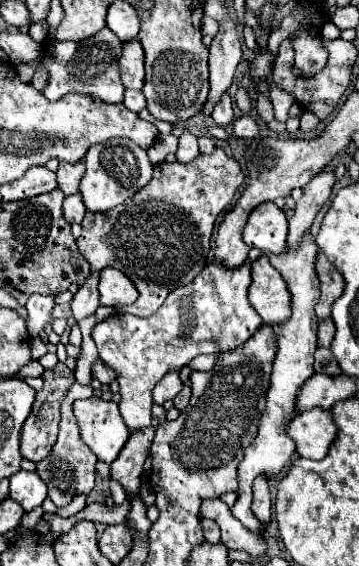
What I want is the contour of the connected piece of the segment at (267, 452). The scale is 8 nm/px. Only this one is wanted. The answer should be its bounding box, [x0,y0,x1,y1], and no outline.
[231,232,319,528]

